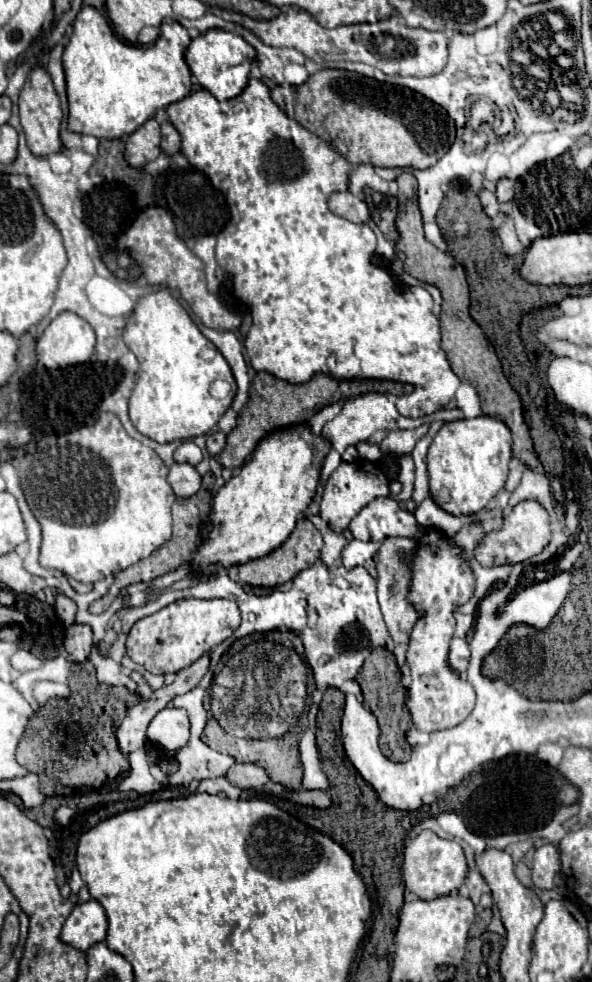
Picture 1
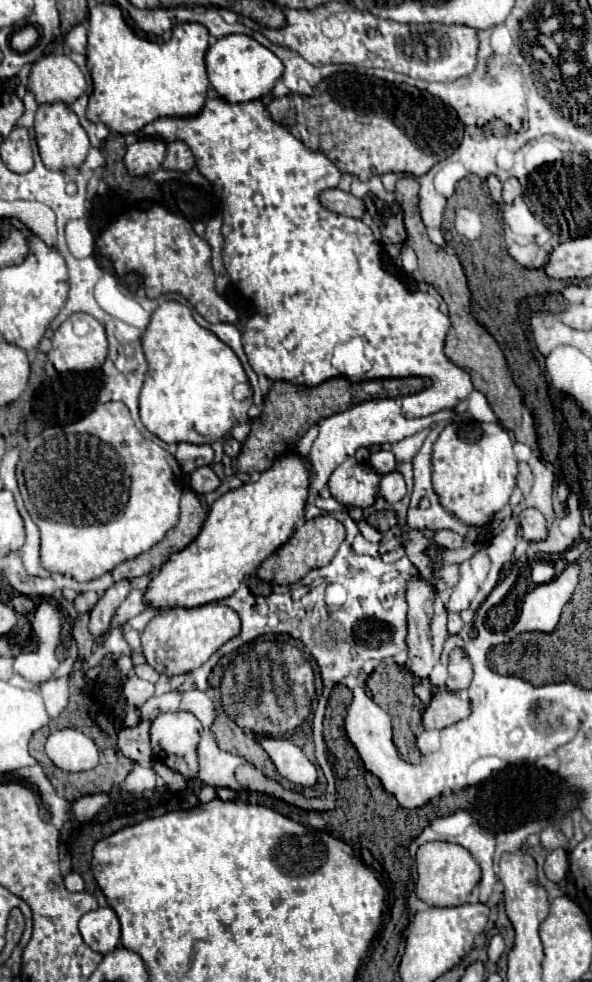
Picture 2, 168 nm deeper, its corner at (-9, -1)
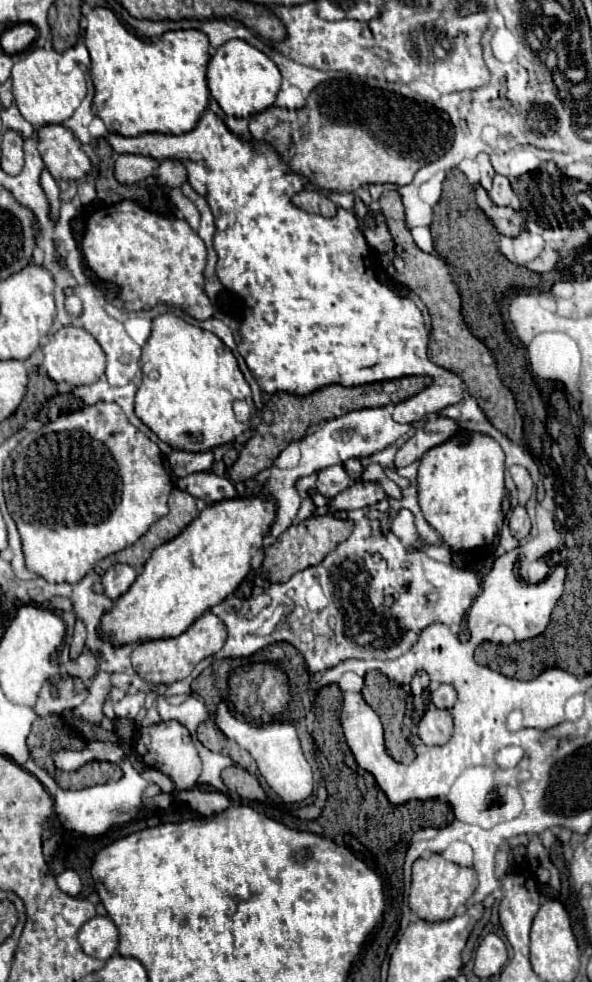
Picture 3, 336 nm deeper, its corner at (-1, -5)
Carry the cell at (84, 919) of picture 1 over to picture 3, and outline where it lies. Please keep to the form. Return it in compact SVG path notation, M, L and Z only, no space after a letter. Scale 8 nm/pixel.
M109 917L89 919L77 933L83 951L95 959L109 959L117 951L117 927Z

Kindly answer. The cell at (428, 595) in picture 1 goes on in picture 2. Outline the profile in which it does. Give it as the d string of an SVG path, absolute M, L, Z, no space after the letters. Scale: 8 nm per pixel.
M439 689L439 693L433 695L429 707L423 713L423 725L425 729L443 729L465 719L469 713L471 705L463 697L463 693L451 693L447 689Z

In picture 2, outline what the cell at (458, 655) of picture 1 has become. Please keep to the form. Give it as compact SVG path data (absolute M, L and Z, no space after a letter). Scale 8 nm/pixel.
M455 649L451 653L451 661L449 661L449 677L445 681L445 687L449 691L461 691L467 689L473 677L473 667L471 661L465 657L463 649Z

